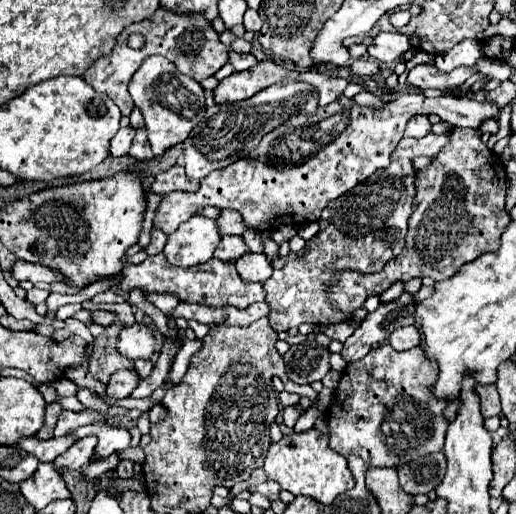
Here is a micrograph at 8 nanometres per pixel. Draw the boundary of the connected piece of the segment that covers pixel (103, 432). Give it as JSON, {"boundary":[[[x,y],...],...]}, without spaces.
{"boundary":[[[91,424],[91,426],[83,426],[77,428],[75,432],[71,432],[75,438],[83,438],[89,434],[97,434],[98,444],[94,450],[90,462],[93,463],[97,459],[104,459],[119,452],[123,448],[127,448],[131,444],[131,432],[127,428],[115,428],[115,426],[103,426],[103,424]]]}

